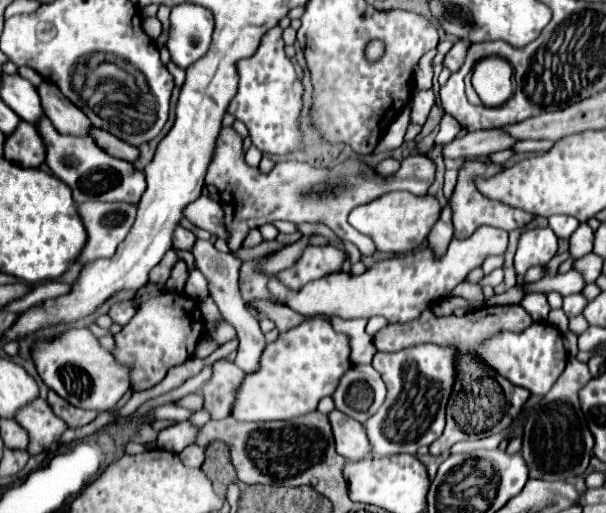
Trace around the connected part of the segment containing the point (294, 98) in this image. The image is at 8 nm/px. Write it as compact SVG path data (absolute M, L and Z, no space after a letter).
M276 26L262 36L258 52L252 58L238 62L240 86L238 94L232 98L228 112L242 120L250 132L252 144L258 146L264 154L270 156L286 156L294 152L300 142L300 130L296 126L300 106L302 106L302 84L296 78L294 66L284 54L282 28Z

